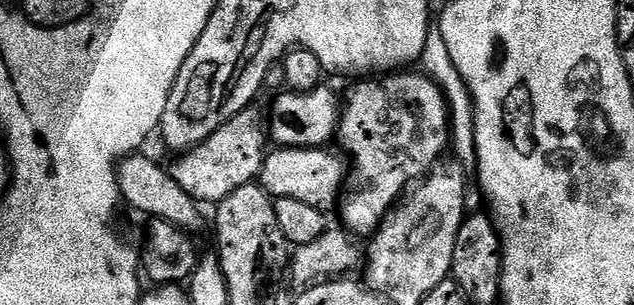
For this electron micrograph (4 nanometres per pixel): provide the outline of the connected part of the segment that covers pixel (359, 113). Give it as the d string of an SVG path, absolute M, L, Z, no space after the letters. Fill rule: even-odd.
M399 71L381 79L355 80L346 97L344 93L344 100L340 105L336 141L337 144L342 144L341 152L348 158L348 185L349 188L350 185L354 188L350 194L345 194L341 202L341 224L347 233L358 239L366 239L375 234L387 213L399 203L403 194L415 183L422 181L430 169L443 160L445 153L442 152L445 149L447 152L452 145L450 107L441 85L437 85L421 71L410 72L414 71Z

